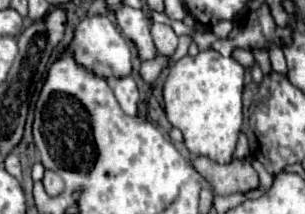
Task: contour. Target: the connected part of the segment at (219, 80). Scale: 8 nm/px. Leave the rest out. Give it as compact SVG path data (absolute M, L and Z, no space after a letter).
M214 49L200 51L194 57L186 55L170 67L164 83L164 109L172 127L178 127L182 131L186 147L192 155L204 155L216 163L232 161L238 131L242 125L242 83L244 83L244 67L232 57L222 57Z

